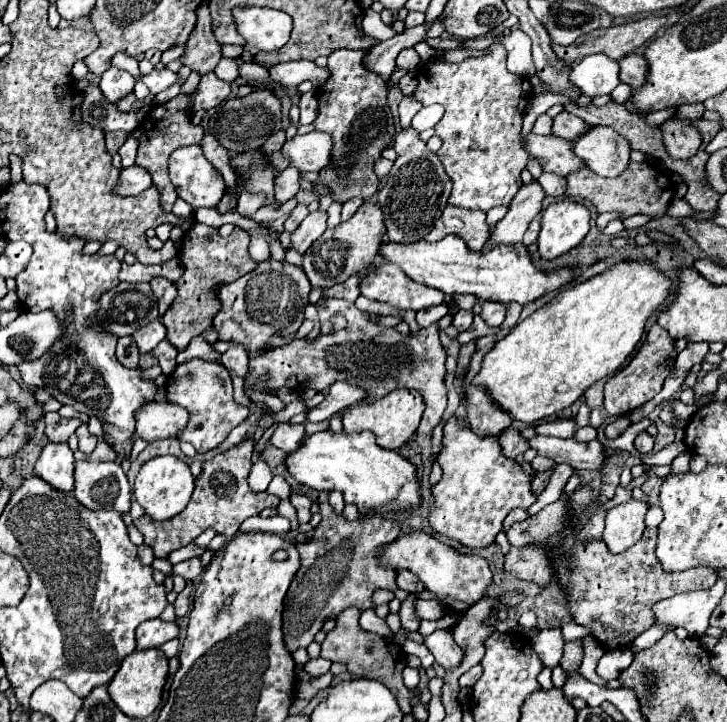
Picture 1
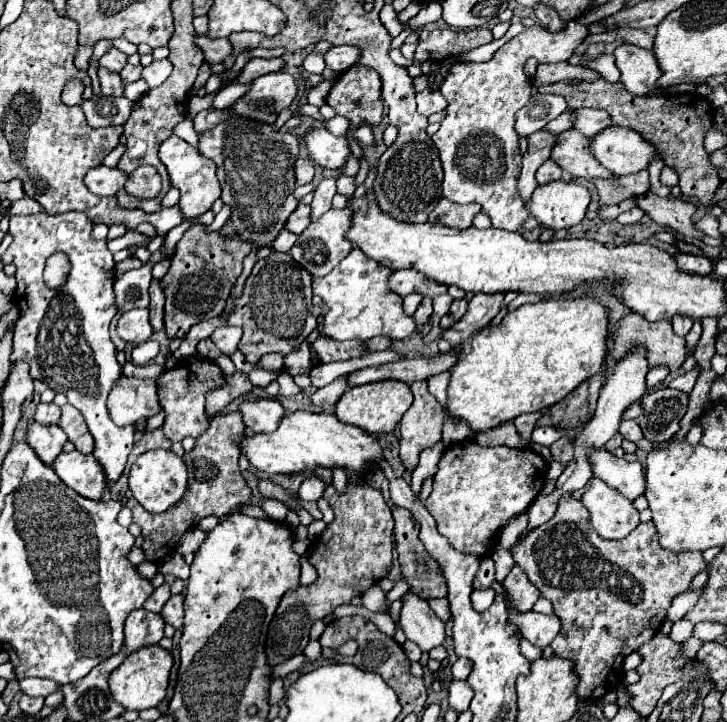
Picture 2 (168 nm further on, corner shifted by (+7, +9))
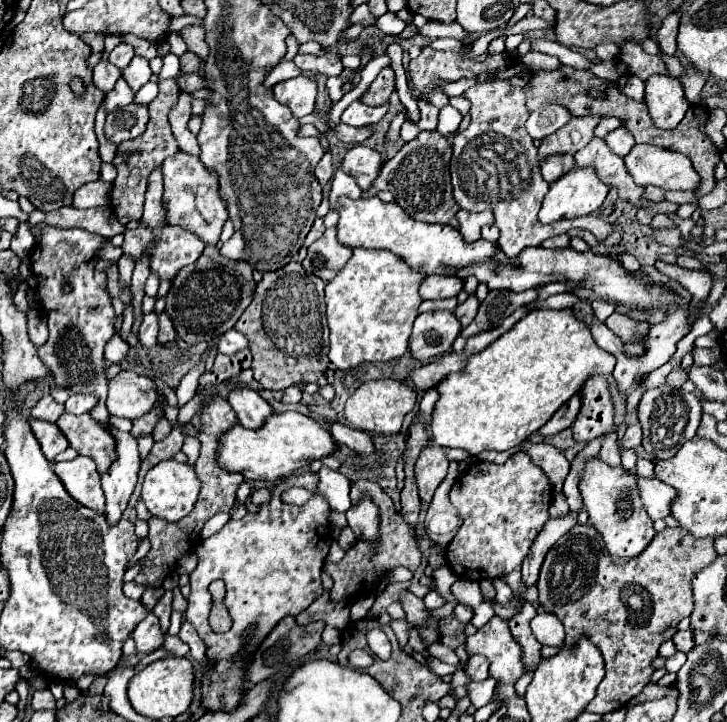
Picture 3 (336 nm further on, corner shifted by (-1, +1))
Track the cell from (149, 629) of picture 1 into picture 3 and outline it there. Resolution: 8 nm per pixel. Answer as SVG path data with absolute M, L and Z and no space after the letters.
M148 614L132 632L132 638L136 642L136 648L140 654L156 652L164 646L164 632L160 628L160 622L154 614Z

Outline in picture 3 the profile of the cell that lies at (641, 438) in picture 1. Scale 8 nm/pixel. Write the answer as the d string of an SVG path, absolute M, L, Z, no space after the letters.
M640 424L628 426L628 430L626 430L620 446L622 448L638 448L640 444L642 444L642 428L640 428Z

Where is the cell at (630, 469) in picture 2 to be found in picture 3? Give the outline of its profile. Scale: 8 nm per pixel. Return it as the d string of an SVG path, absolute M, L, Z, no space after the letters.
M636 476L636 482L646 514L652 520L668 516L668 502L676 496L676 492L672 492L672 486L660 482L658 478L644 478L644 476Z

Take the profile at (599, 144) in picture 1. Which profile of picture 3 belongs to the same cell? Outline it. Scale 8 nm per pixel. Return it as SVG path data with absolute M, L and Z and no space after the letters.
M636 144L624 156L624 164L640 186L654 184L664 190L696 190L700 180L684 154L654 144Z

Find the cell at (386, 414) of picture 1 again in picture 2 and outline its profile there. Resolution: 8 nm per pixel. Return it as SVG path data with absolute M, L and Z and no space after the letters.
M384 380L384 382L374 382L368 386L352 386L348 388L342 398L334 406L334 414L340 422L358 426L370 434L388 434L392 432L398 422L402 420L404 412L412 404L412 392L410 386L400 382L400 380Z

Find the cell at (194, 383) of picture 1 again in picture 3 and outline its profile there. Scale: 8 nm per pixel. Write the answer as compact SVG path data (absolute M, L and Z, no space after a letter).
M184 440L182 452L188 456L188 464L194 466L196 464L196 458L200 454L200 442L198 440Z

